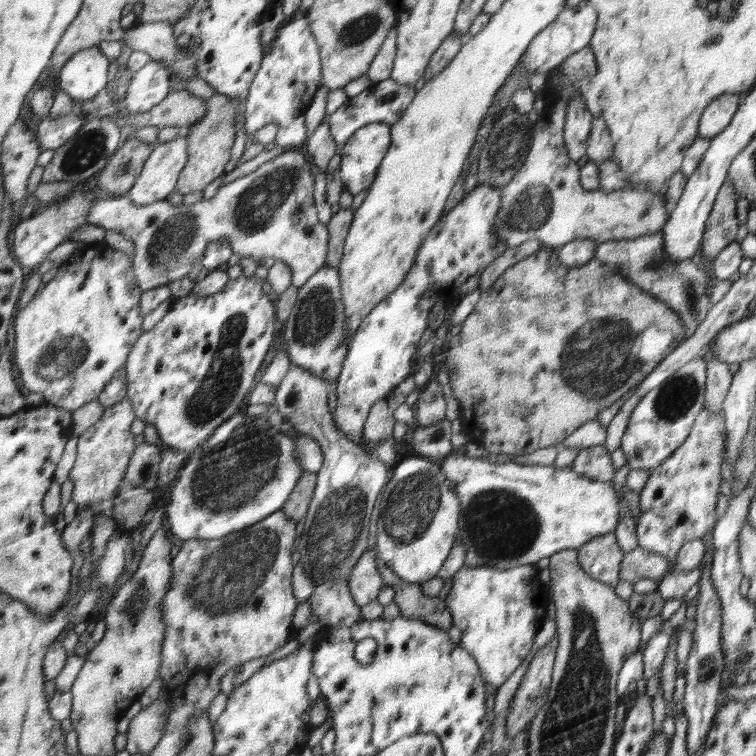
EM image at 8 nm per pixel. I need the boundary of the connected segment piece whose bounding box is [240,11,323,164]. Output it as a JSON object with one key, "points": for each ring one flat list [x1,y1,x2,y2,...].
{"points":[[304,11,277,32,272,48,263,58,261,68,255,74,250,93,243,105,248,141,240,159,241,164,264,150,264,144,254,138,256,132,271,123,278,124,278,134,274,140,276,145,284,148,301,147,307,133,305,114,318,92,320,80,323,80,320,78,321,56,318,56,318,45]]}

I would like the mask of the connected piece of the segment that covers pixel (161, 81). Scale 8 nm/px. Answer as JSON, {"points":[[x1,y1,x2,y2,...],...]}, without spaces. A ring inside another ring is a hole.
{"points":[[160,61,149,62,135,73,128,89,126,109,132,113,147,113,164,102,172,91,171,70]]}

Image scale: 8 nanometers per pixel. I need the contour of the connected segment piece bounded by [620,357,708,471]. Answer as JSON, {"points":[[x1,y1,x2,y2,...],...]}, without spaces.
{"points":[[706,357,693,358,640,399,630,413,620,446,630,471,660,467,686,441,706,401,707,370]]}

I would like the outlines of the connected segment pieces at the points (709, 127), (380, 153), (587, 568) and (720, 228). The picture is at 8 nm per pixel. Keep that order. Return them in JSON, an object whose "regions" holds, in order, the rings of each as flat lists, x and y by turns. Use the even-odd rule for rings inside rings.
{"regions":[[[724,94,711,102,702,114,699,125,699,136,705,139,719,135,740,106,740,98,736,94]],[[372,123,358,129,340,153,343,190,356,196,370,189,391,143,389,124]],[[615,533,594,537,578,549,578,560,584,572,610,586,618,584,622,556]],[[724,182,714,202,710,217,707,220,707,230,703,234,703,253,710,262,736,240,739,221,736,218,736,202,738,195,732,183]]]}

